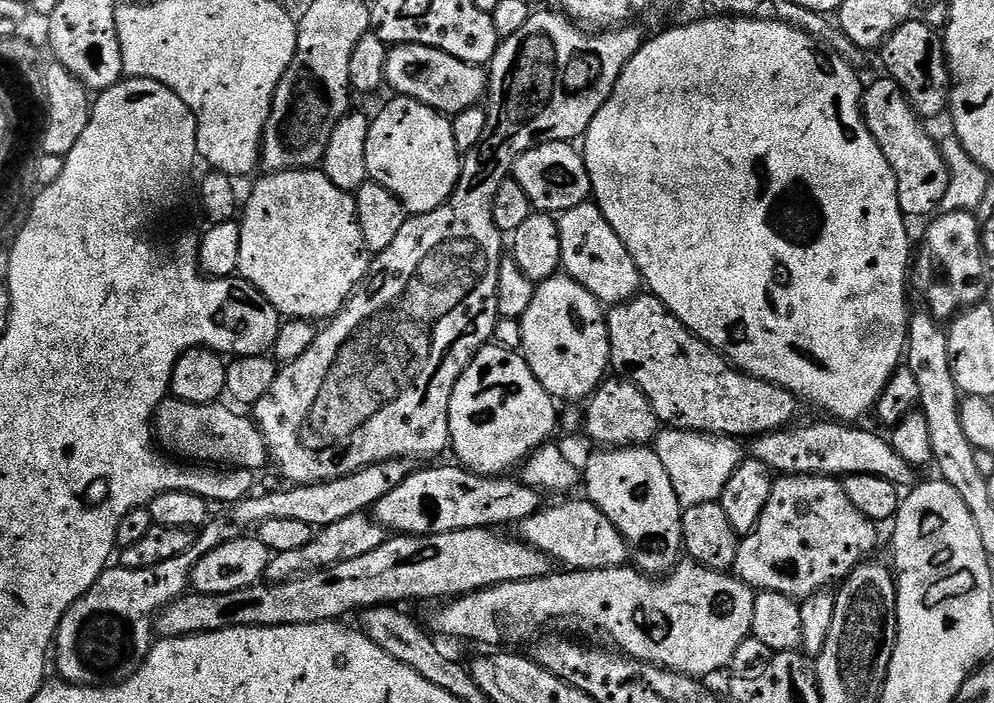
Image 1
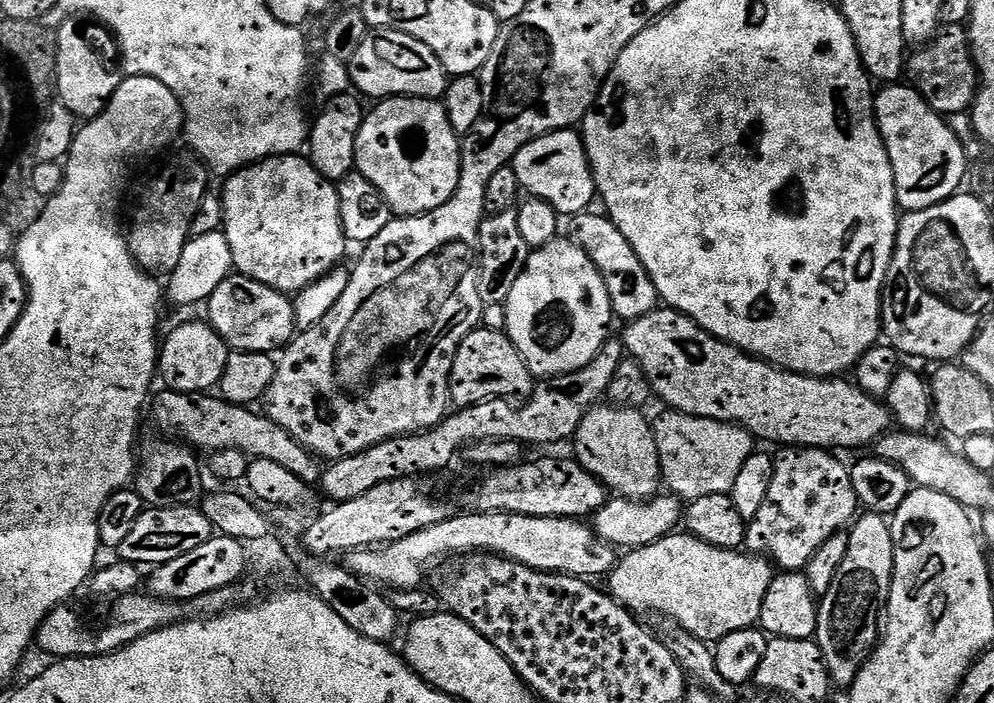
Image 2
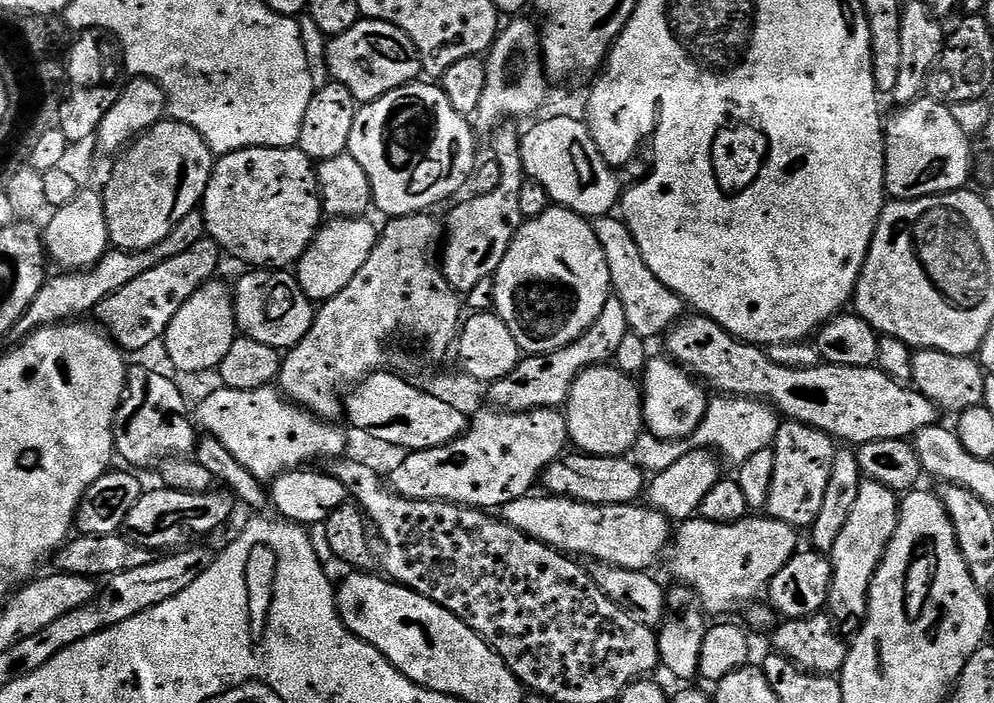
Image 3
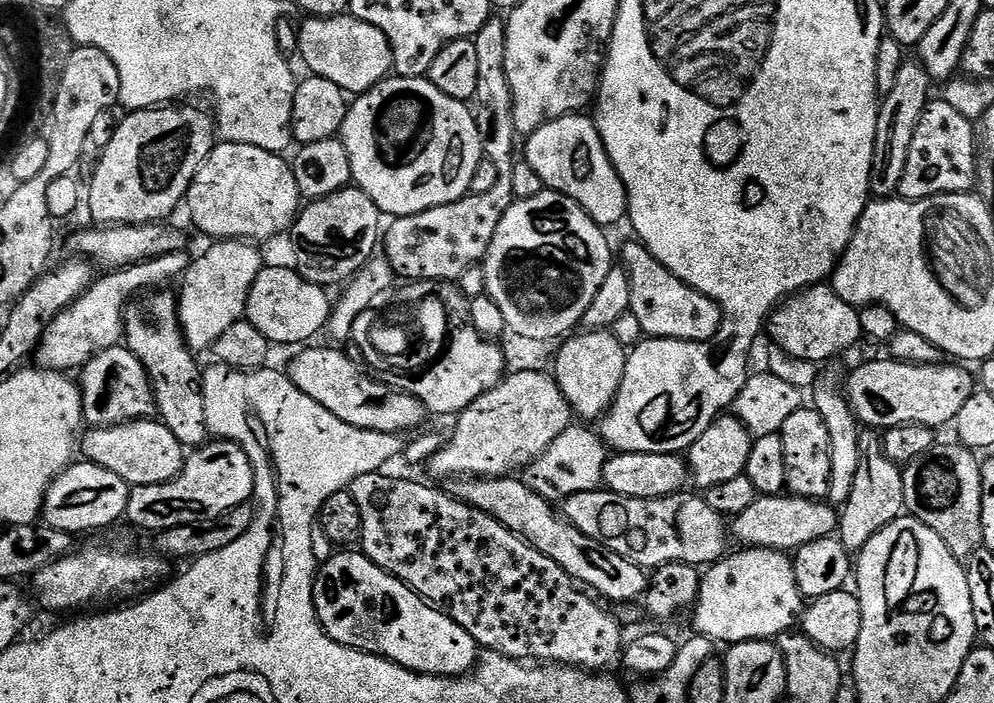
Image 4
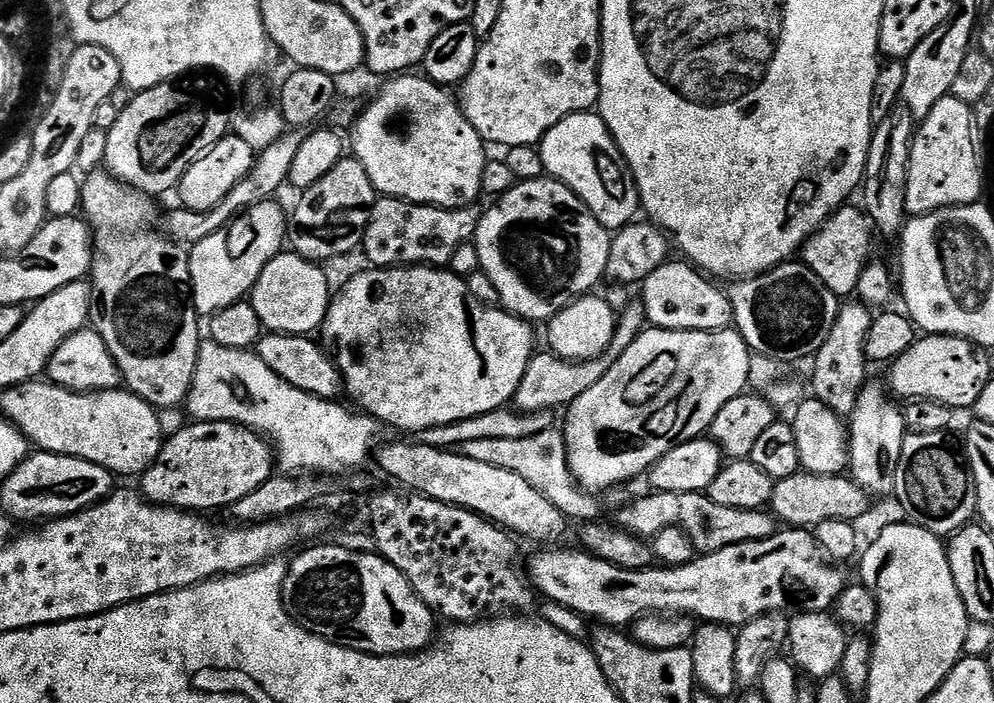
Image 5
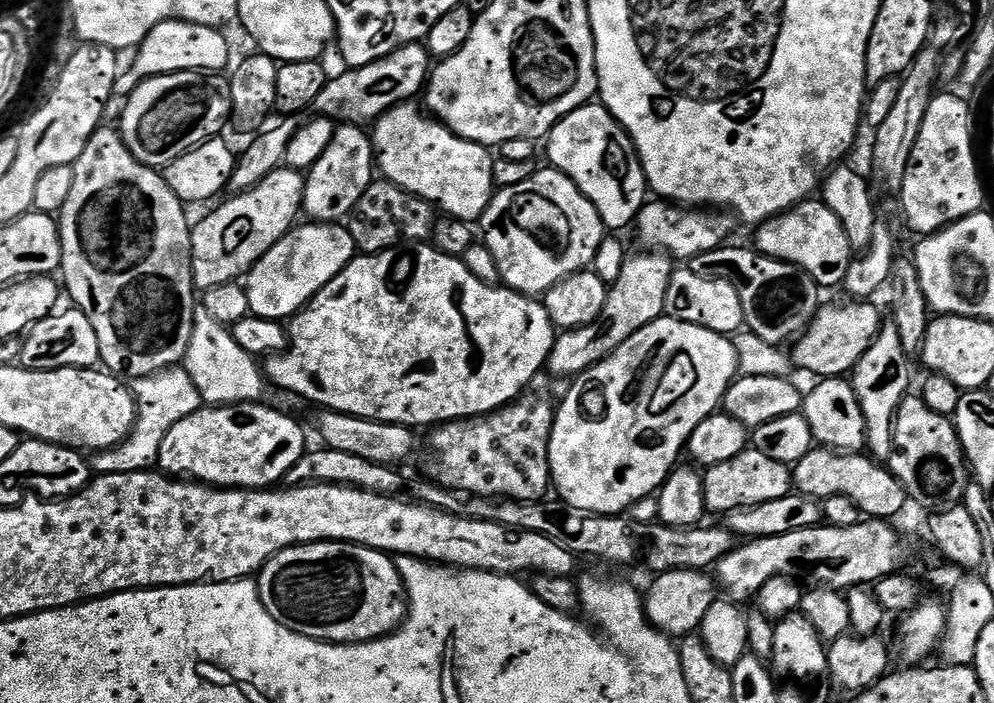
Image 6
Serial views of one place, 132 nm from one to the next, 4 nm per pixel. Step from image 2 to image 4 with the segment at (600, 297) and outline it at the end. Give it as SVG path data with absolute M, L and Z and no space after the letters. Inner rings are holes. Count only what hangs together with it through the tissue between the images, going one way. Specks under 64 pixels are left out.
M545 190L534 194L534 198L516 200L511 207L508 208L502 218L502 222L498 224L498 230L494 234L494 242L490 242L490 250L486 253L482 261L484 269L486 270L486 286L488 287L486 294L496 303L498 310L502 310L502 318L504 319L508 332L520 334L523 337L556 342L561 338L567 337L569 333L575 329L572 327L574 327L575 324L579 325L581 321L583 321L590 302L594 302L594 294L598 294L598 290L602 290L602 282L606 282L606 274L610 274L610 270L614 266L612 248L608 245L608 240L604 237L604 232L605 229L592 221L588 211L584 209L578 201L569 196L564 196L561 192Z

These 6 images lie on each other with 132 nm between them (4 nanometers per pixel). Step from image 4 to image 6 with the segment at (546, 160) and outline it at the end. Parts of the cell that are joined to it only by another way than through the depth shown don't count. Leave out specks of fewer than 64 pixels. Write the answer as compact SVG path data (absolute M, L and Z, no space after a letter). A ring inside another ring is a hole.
M589 102L578 110L566 114L566 118L562 118L548 133L546 143L548 143L547 163L575 182L578 190L582 190L584 197L598 210L605 229L620 230L616 228L624 228L627 224L629 227L635 221L646 203L644 192L649 191L648 181L644 178L640 156L628 132L609 114L603 103Z

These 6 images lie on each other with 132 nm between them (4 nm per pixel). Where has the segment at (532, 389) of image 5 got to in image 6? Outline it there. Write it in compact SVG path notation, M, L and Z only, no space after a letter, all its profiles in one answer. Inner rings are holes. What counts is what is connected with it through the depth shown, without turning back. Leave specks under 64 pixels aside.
M640 250L637 253L637 256L636 253L629 255L618 280L610 285L606 306L600 317L585 328L564 330L557 335L552 353L548 355L548 372L558 377L575 378L581 372L605 360L614 350L618 350L618 346L622 346L626 338L639 337L643 333L640 331L647 324L652 324L664 316L666 286L670 286L674 261L662 252Z

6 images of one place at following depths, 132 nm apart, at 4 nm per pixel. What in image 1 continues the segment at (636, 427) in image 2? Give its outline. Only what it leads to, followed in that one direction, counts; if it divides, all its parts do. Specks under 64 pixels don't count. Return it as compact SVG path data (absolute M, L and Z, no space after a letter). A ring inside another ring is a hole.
M655 447L596 450L582 464L582 488L588 491L585 492L587 500L614 522L616 529L624 535L624 541L644 555L634 560L641 572L660 578L681 563L684 546L682 507Z

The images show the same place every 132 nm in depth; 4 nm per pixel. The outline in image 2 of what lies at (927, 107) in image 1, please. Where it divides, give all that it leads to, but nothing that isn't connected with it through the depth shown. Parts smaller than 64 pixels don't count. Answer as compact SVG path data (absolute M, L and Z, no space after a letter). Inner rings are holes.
M949 24L937 32L934 39L907 57L906 76L911 87L922 94L922 98L935 112L945 117L956 112L967 113L976 98L978 73L976 60L972 57L972 41L962 24Z

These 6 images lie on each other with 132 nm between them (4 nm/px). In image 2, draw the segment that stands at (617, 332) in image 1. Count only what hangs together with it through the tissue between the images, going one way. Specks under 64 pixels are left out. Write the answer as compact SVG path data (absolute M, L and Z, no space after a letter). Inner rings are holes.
M658 306L650 314L646 314L642 318L631 321L627 325L628 328L622 333L624 341L625 353L631 359L638 362L638 366L642 366L642 370L646 374L646 378L650 382L655 399L658 401L665 400L667 407L674 412L684 413L698 418L720 420L723 424L740 425L746 431L750 432L757 441L769 440L772 444L780 444L779 446L803 446L805 448L822 448L825 450L840 450L836 448L864 448L875 445L876 441L889 431L890 425L893 423L891 412L877 397L868 396L858 387L851 379L848 378L825 378L823 376L803 376L797 372L787 372L785 368L777 368L774 364L768 364L764 360L760 360L756 356L749 356L743 352L741 348L736 348L732 344L728 344L725 340L719 340L717 336L711 336L700 324L696 324L689 316L684 316L677 312L675 308L667 306Z

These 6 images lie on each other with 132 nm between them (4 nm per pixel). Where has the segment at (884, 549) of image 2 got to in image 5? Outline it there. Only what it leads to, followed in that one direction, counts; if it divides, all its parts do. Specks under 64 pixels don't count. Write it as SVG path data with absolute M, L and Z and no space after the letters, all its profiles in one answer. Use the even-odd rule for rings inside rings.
M872 378L865 383L864 389L858 394L858 406L854 406L846 427L849 431L848 459L851 479L862 486L869 497L891 497L896 490L898 462L902 458L906 429L901 405L890 395L883 379L880 381Z

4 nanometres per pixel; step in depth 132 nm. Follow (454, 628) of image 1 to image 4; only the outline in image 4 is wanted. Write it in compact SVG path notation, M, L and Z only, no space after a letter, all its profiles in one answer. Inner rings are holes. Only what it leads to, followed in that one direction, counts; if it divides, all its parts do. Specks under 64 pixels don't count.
M781 494L778 496L757 495L754 506L742 510L740 516L735 517L730 524L730 532L733 537L741 540L741 545L750 548L769 548L789 554L795 553L796 549L806 546L806 542L814 542L818 538L826 538L833 535L838 528L838 512L831 503L824 500L811 500L791 494Z

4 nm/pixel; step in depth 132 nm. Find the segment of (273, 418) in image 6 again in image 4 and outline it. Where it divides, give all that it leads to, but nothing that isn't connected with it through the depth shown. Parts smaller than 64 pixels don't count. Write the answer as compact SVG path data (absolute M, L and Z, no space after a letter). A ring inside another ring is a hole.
M209 439L207 444L189 451L182 469L165 484L135 485L128 499L127 523L155 534L174 526L190 526L190 522L210 522L234 506L242 506L253 499L256 475L250 458L235 440Z

